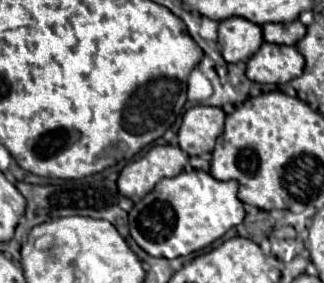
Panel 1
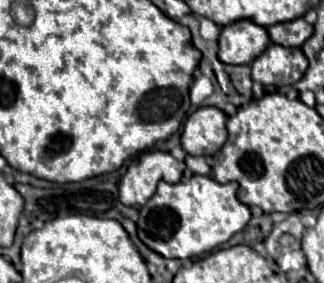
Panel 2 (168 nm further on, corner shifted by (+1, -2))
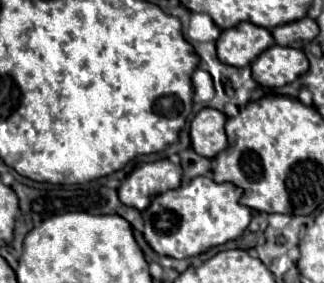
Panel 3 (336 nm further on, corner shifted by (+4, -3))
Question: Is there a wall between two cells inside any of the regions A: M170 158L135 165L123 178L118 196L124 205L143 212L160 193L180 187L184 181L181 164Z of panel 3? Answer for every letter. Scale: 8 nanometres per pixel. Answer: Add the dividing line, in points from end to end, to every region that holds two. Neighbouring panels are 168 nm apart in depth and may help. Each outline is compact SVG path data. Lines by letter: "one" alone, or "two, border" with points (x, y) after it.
A: one

